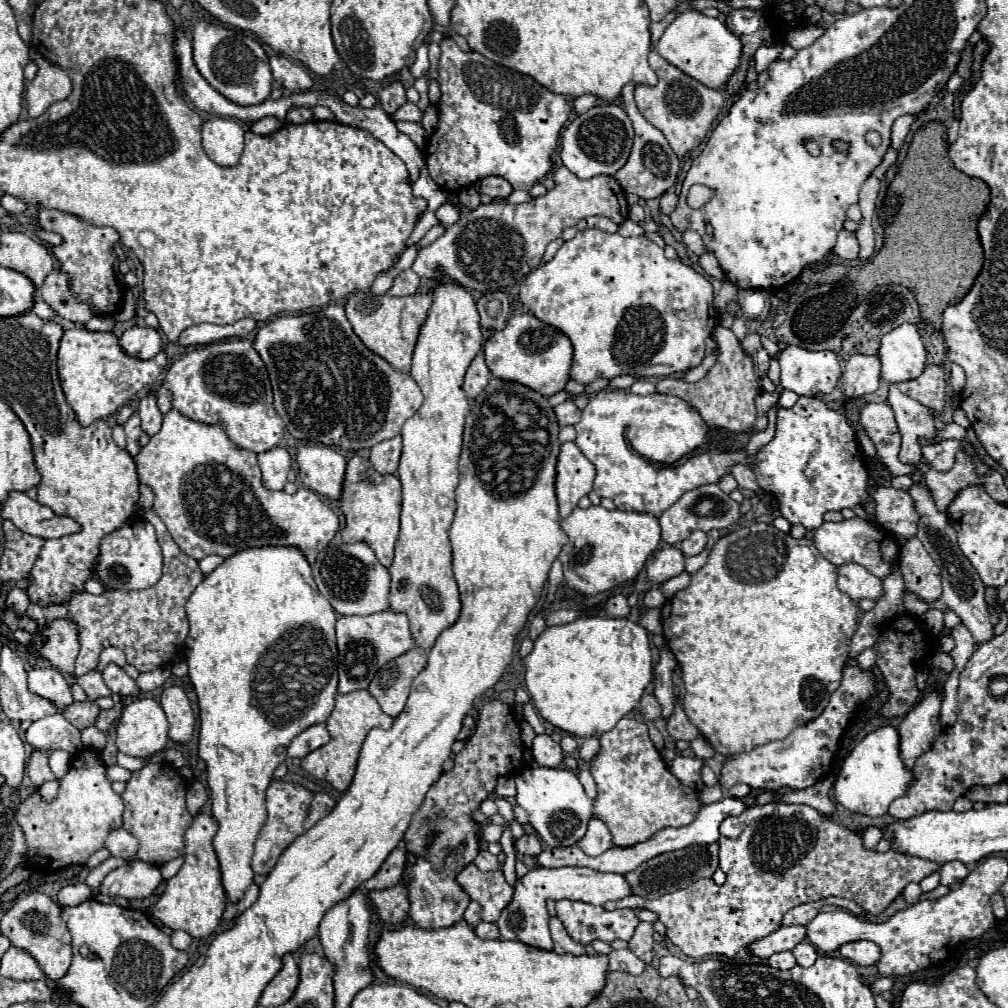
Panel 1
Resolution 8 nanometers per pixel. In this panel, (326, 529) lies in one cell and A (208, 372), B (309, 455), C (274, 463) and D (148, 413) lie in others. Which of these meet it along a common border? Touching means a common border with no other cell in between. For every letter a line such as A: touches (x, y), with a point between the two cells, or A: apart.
A: touches (217, 425)
B: touches (314, 492)
C: touches (261, 478)
D: touches (160, 427)

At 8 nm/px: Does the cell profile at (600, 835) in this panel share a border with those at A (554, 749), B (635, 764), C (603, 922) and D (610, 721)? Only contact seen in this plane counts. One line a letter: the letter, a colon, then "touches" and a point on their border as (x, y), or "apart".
A: apart
B: touches (607, 828)
C: apart
D: apart

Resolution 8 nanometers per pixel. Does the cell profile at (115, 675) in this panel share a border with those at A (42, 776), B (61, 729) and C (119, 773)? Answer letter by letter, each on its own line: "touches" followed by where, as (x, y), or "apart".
A: apart
B: apart
C: apart

